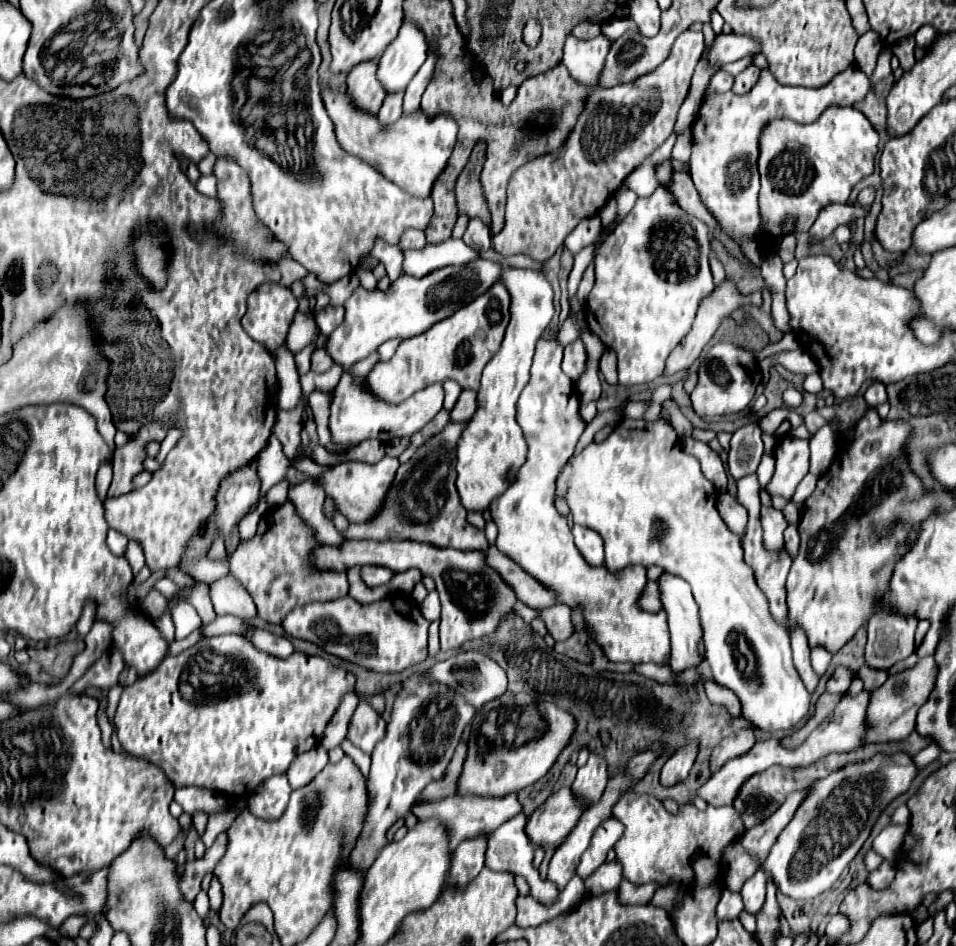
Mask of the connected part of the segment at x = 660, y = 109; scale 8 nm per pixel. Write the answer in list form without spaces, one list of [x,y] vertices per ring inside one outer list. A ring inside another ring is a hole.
[[[684,31],[676,39],[670,57],[656,71],[636,79],[634,83],[602,89],[596,87],[596,81],[608,49],[610,41],[606,37],[580,41],[568,35],[562,63],[576,81],[594,85],[594,91],[560,151],[542,155],[522,165],[510,177],[505,208],[506,225],[502,233],[494,235],[492,241],[496,253],[524,253],[534,261],[544,263],[582,219],[596,215],[608,203],[622,181],[670,137],[676,113],[688,93],[692,71],[702,57],[704,37],[700,31]]]

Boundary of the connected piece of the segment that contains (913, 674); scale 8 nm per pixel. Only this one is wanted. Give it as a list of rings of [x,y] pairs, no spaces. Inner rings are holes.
[[[932,655],[920,659],[914,669],[890,675],[888,681],[880,689],[876,689],[870,697],[870,705],[866,713],[866,733],[862,745],[894,743],[906,739],[914,731],[918,709],[926,703],[930,691],[934,689],[934,677],[936,677],[936,663]]]

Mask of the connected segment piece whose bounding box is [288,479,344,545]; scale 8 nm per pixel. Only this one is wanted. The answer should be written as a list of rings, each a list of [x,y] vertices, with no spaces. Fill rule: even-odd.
[[[306,479],[300,485],[294,485],[288,489],[288,501],[294,505],[294,509],[300,513],[302,521],[310,527],[314,539],[324,545],[340,545],[344,537],[336,531],[334,523],[324,515],[322,503],[324,503],[324,489],[316,485],[314,481]],[[326,521],[330,521],[330,527],[326,527]]]

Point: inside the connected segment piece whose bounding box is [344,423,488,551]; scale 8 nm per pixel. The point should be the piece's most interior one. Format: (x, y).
(422, 505)

